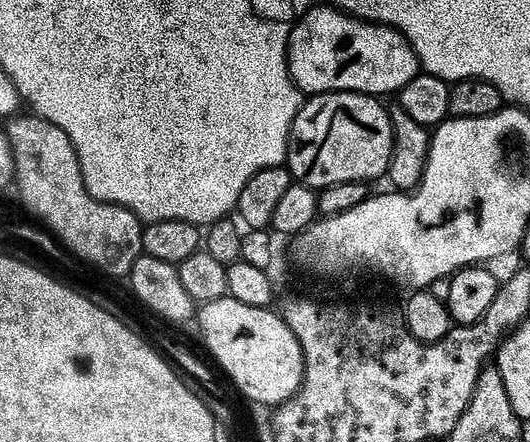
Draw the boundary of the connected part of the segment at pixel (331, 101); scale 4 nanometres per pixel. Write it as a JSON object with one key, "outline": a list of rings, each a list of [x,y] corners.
{"outline":[[[325,92],[325,100],[317,97],[306,99],[309,105],[301,105],[293,123],[289,140],[289,154],[287,167],[293,175],[294,181],[300,176],[309,180],[308,188],[312,184],[323,184],[326,188],[345,183],[374,182],[386,175],[389,163],[393,160],[393,117],[390,109],[384,108],[376,96],[364,96],[362,92]]]}

